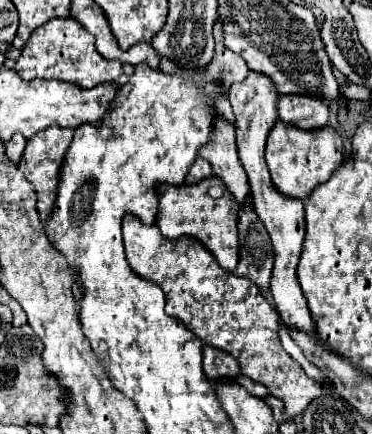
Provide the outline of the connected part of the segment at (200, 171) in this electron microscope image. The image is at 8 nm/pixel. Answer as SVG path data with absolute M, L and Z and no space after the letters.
M197 158L189 170L189 174L185 176L185 184L195 184L195 182L201 182L203 178L209 178L211 176L211 166L209 162L205 162L203 158Z

